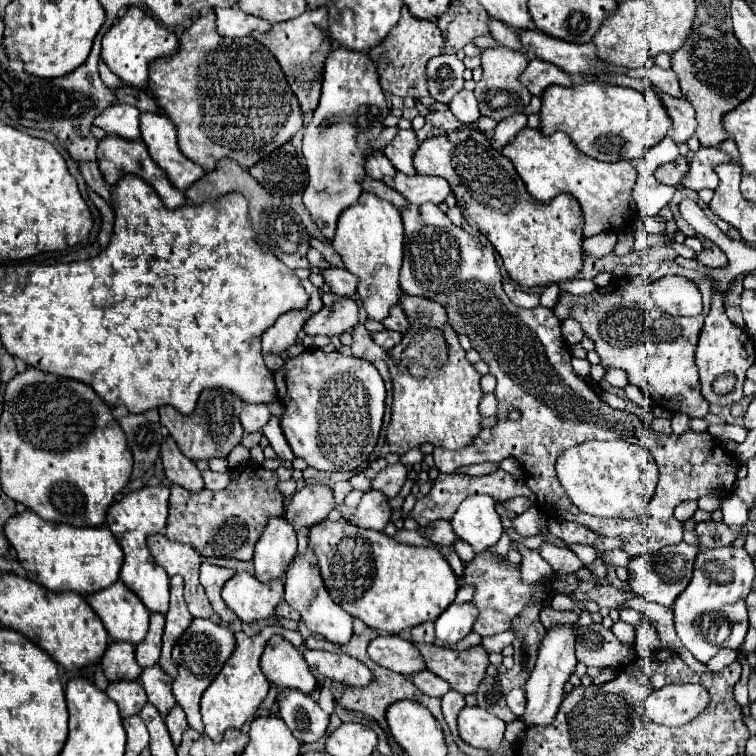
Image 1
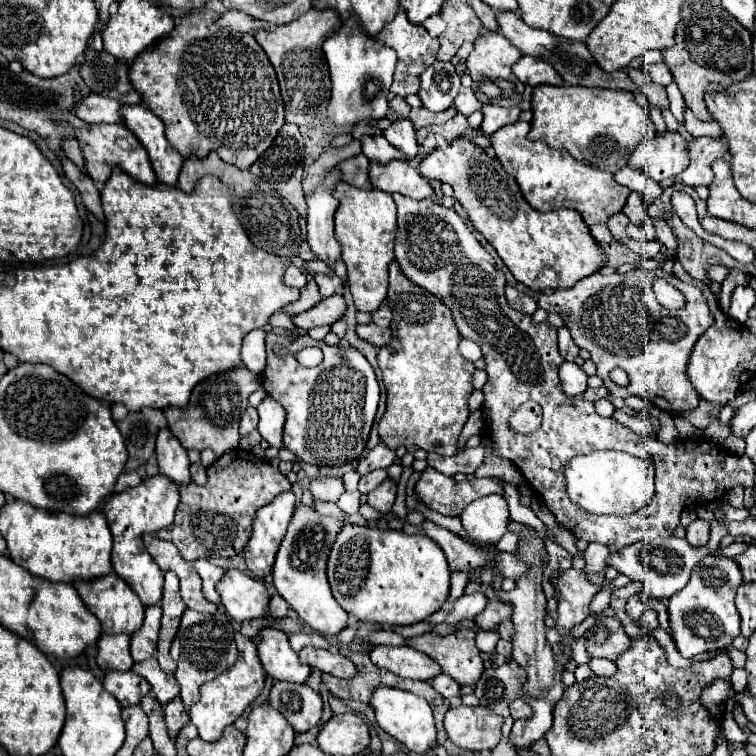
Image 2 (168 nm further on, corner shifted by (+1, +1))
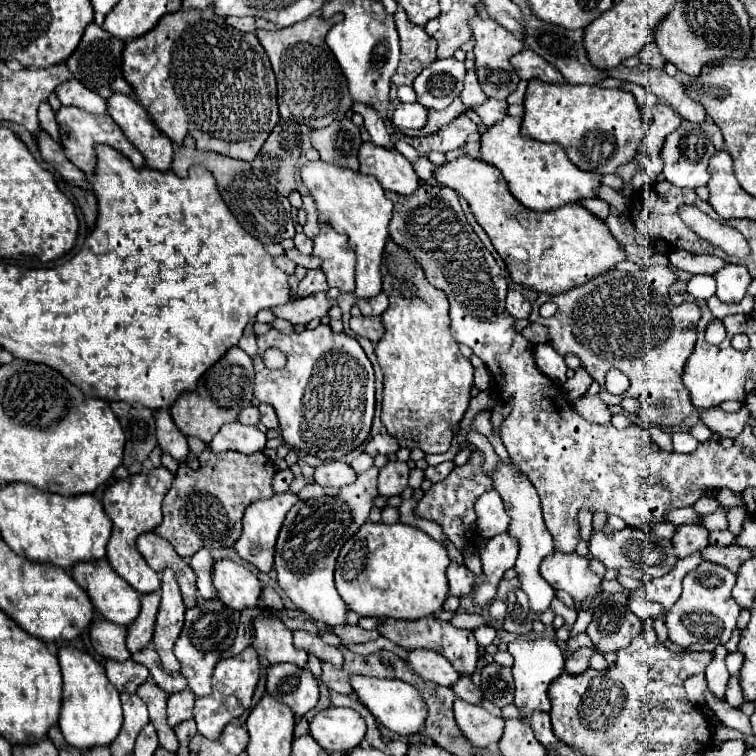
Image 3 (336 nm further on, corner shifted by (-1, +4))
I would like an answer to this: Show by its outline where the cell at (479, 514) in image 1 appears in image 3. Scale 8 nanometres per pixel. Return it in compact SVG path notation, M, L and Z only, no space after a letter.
M490 490L490 492L484 492L476 504L474 504L474 510L476 510L476 524L478 524L478 532L484 536L484 538L492 538L496 534L502 534L508 530L510 526L510 518L504 510L504 504L502 504L502 498L496 490Z

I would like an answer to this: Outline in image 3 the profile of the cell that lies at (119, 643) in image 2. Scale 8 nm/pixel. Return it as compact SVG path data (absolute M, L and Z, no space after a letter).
M94 618L90 626L90 640L94 650L104 656L118 662L124 662L130 658L130 652L126 648L126 628L108 622L106 618Z

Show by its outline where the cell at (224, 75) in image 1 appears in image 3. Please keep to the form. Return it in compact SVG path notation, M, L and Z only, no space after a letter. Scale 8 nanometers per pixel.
M212 6L166 14L150 34L126 42L122 50L122 72L156 128L178 146L186 134L192 134L198 150L252 162L280 118L274 72L256 34L246 34L228 26L226 18L214 14Z

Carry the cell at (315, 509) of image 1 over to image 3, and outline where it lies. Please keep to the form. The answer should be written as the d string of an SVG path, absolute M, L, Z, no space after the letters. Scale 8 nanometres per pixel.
M332 460L328 464L322 464L314 472L314 480L320 486L332 486L332 488L342 488L348 486L356 480L356 472L352 470L350 464L344 464L340 460Z

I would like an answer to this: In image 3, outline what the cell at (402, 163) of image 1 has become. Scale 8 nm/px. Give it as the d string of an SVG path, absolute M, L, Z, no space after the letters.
M418 102L398 104L396 110L394 110L392 122L394 122L400 130L406 130L406 128L420 130L420 128L424 128L426 122L428 122L428 108L424 108L424 106L418 104Z

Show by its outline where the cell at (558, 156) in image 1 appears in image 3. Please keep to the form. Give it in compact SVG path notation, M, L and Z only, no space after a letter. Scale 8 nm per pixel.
M506 116L480 136L480 160L496 166L502 172L508 190L520 204L536 212L546 212L568 202L578 202L582 198L596 196L594 188L600 186L600 174L580 172L580 168L576 168L568 160L564 150L560 150L560 146L556 144L522 138L520 122L522 118Z

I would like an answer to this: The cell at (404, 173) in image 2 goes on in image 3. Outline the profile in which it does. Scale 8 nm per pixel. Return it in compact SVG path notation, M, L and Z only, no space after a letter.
M364 142L358 150L358 162L360 172L376 176L384 190L408 196L418 188L418 176L412 164L398 150Z

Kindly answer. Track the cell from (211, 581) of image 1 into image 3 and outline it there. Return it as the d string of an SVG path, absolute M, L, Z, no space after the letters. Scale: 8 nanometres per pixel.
M198 550L196 554L192 554L188 558L188 564L192 566L192 570L198 576L198 592L202 594L202 598L206 598L206 600L214 598L218 592L212 586L212 564L214 564L214 560L212 560L210 552L208 550Z

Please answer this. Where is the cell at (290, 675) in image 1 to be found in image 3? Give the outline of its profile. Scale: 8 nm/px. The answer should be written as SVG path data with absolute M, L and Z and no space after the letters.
M256 616L254 618L254 648L258 656L264 656L270 664L292 662L296 666L306 666L308 654L294 646L292 632L276 618Z

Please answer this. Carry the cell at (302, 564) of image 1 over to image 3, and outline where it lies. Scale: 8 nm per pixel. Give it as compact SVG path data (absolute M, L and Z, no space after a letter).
M372 466L358 474L354 484L338 490L334 496L334 516L338 520L330 520L332 510L328 496L322 496L320 500L298 500L286 514L284 526L278 534L274 568L278 572L280 588L296 604L296 608L304 610L308 616L318 620L318 624L328 628L346 622L346 606L334 586L334 566L344 542L348 542L348 538L352 538L368 520L374 498L378 496L376 478L378 468Z

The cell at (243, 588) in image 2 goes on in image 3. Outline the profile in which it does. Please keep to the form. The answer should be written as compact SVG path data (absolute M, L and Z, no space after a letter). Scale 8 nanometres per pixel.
M216 560L212 570L212 582L218 590L218 598L232 610L244 610L256 606L260 598L260 580L244 566L232 560Z

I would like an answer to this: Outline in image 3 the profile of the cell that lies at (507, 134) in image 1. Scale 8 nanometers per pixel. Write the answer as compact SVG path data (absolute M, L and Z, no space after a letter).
M488 98L484 104L480 106L474 106L472 108L480 120L486 124L486 126L492 126L496 122L500 122L504 116L506 116L506 110L508 110L508 102L506 100L496 100L496 98Z

